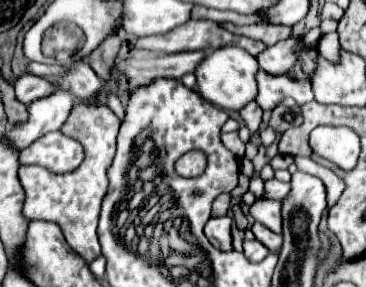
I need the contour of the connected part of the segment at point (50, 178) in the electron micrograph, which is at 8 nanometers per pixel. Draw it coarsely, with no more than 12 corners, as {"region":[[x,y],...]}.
{"region":[[79,102],[61,132],[87,132],[67,174],[19,168],[25,216],[61,226],[91,264],[119,118]]}

